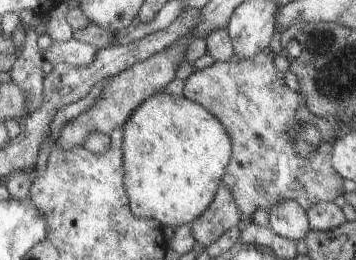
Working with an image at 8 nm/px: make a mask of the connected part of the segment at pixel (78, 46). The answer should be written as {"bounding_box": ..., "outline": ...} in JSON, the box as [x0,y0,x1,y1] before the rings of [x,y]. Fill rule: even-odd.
{"bounding_box":[43,38,98,66],"outline":[[[72,38],[65,43],[54,41],[43,57],[52,65],[63,62],[72,66],[86,66],[94,61],[97,51],[98,49],[94,45]]]}

